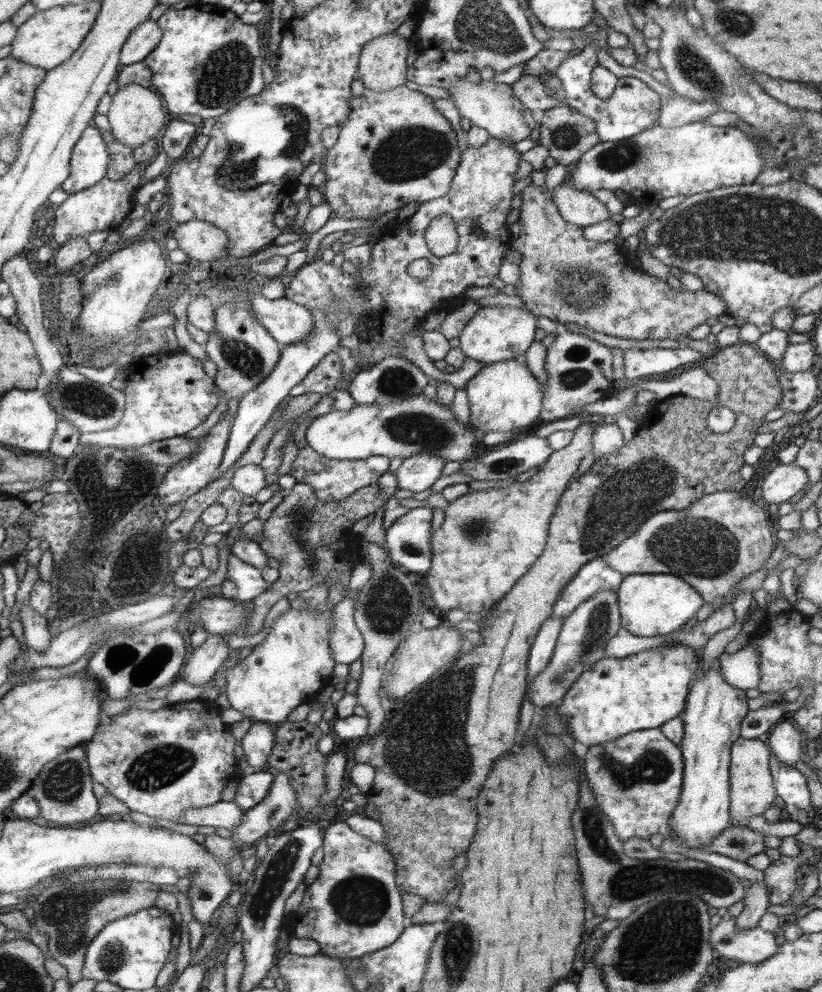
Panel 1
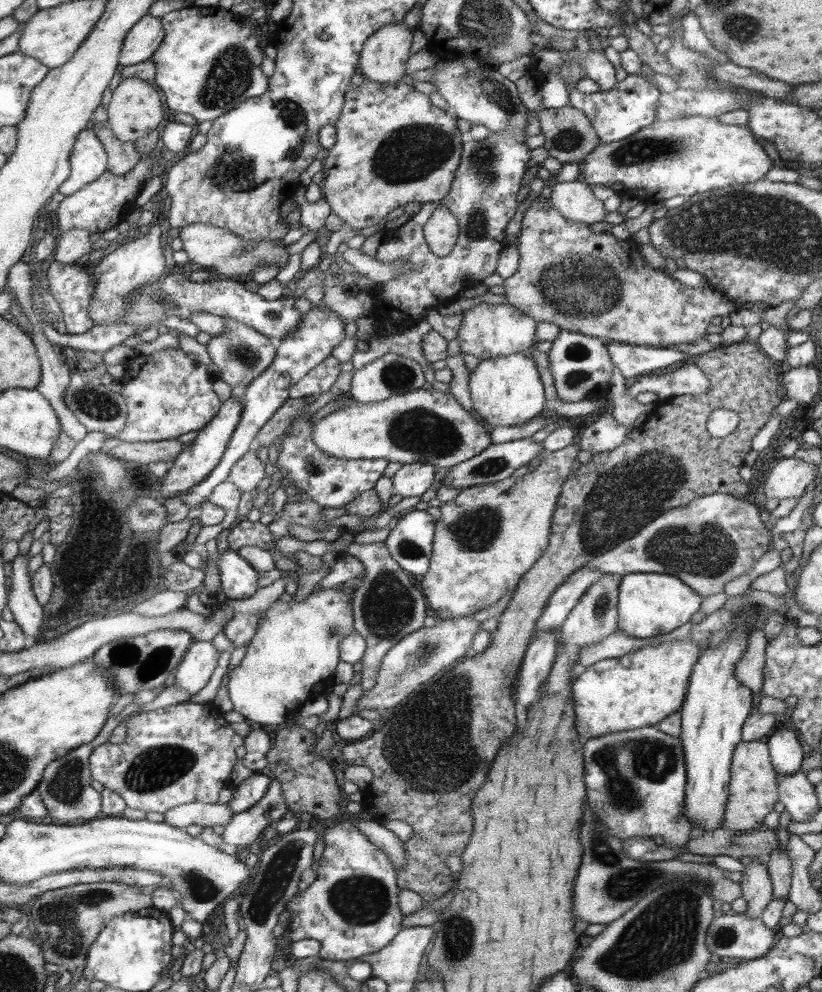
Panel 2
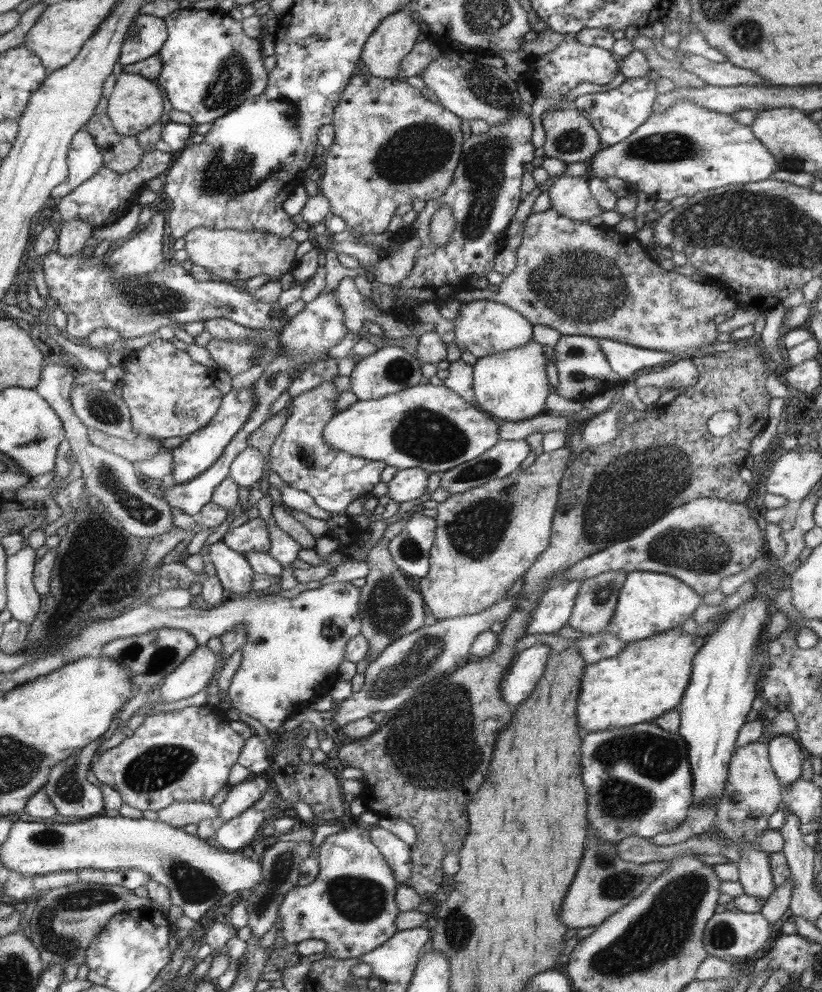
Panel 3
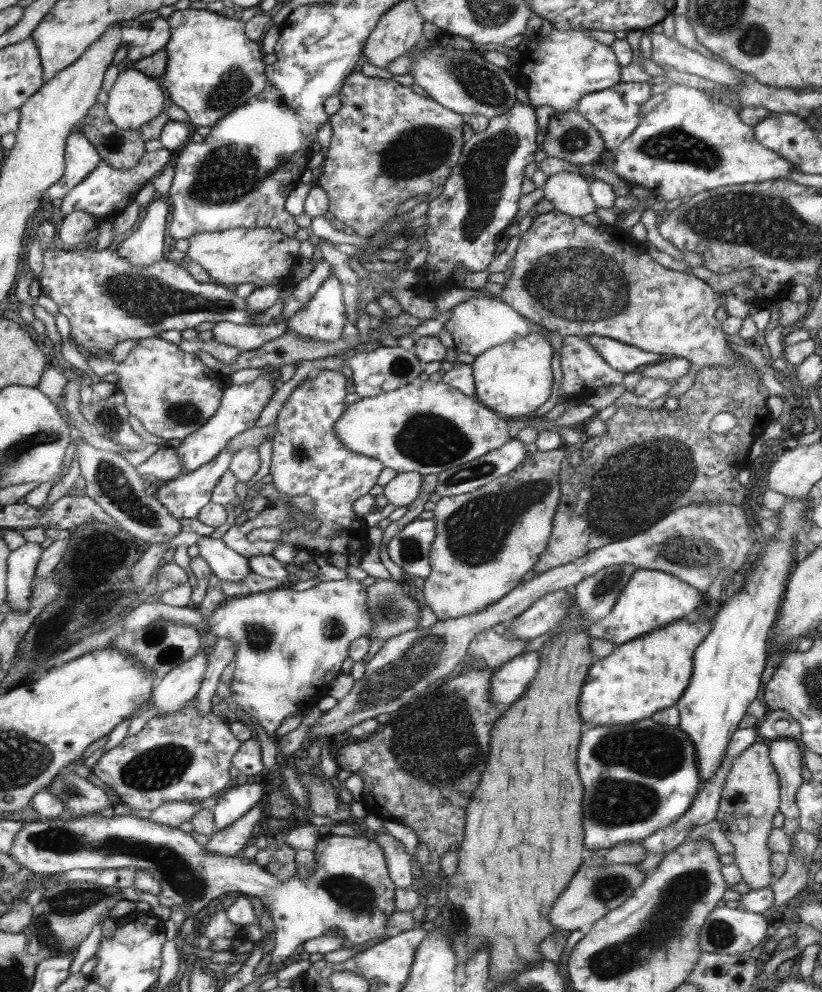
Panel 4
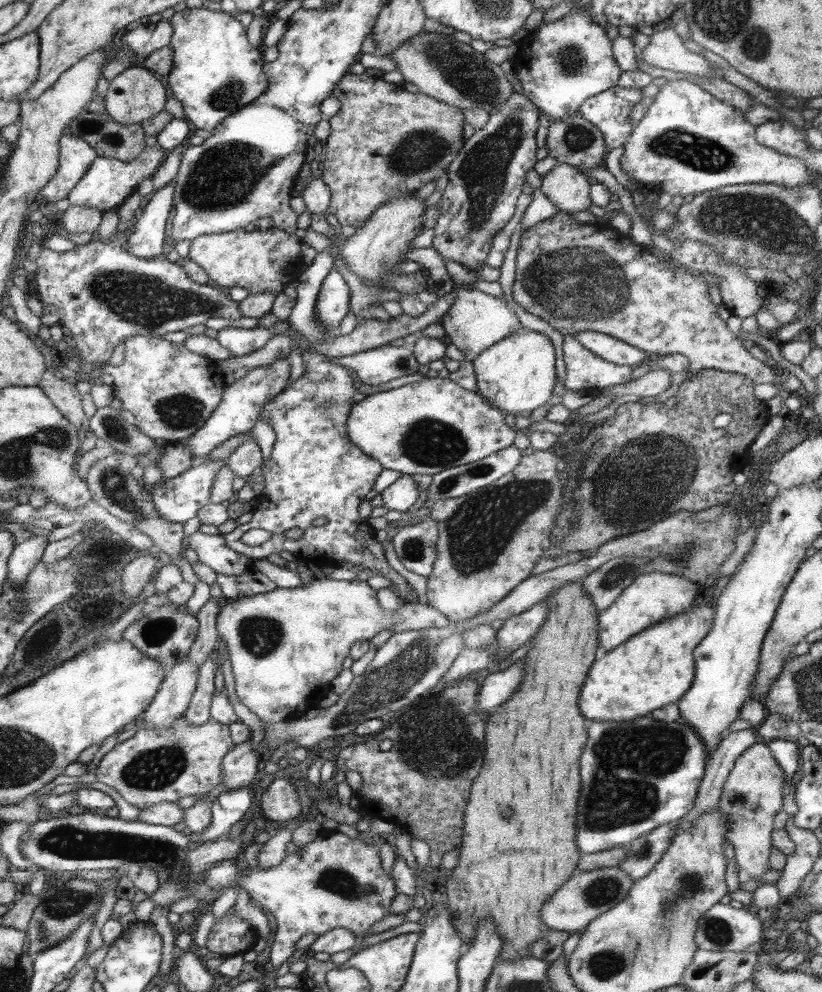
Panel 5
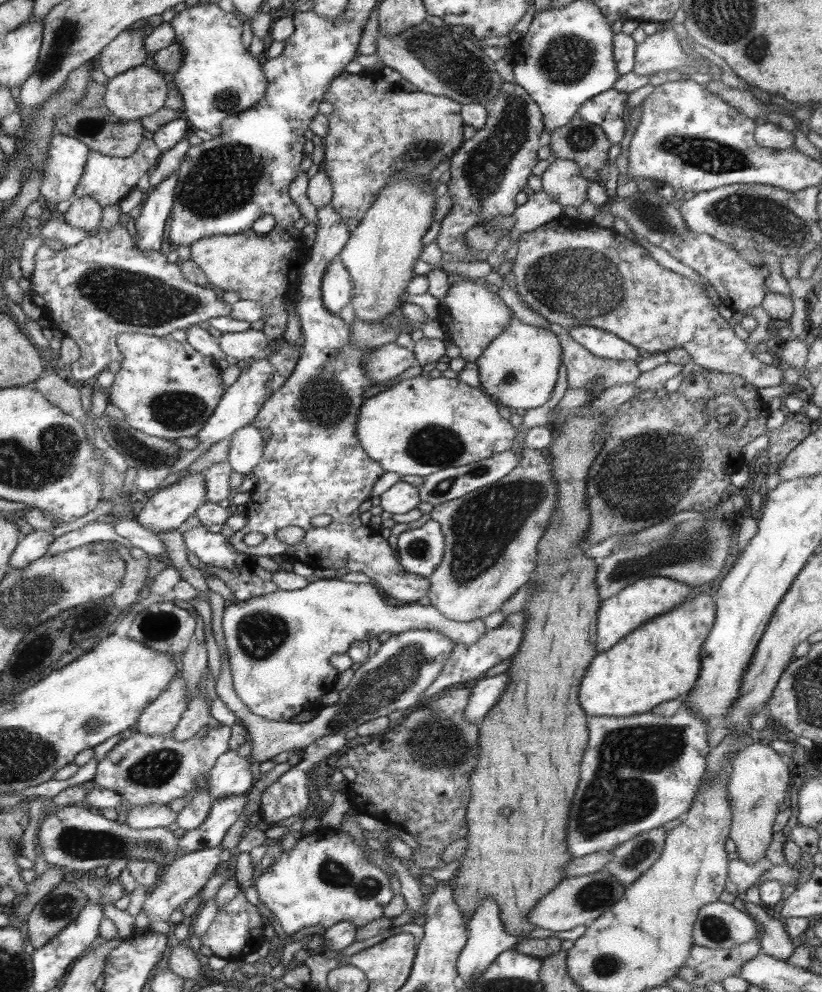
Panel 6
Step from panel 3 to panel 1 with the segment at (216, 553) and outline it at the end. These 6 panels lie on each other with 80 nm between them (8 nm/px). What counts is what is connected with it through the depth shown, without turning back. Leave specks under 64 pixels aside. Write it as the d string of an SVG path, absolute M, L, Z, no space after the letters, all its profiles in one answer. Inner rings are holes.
M230 554L226 580L221 584L222 596L235 601L252 601L271 586L262 577L259 567L251 566Z

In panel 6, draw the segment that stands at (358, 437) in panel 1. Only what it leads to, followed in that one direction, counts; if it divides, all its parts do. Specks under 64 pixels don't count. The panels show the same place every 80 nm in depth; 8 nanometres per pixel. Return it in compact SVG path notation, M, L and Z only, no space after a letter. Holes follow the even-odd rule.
M429 374L422 376L403 379L400 383L393 385L389 389L384 389L374 396L367 398L363 402L362 408L359 410L359 424L357 430L360 443L363 444L363 450L367 452L367 455L371 459L377 461L385 471L397 472L400 476L429 476L429 474L438 472L440 469L446 469L449 467L465 466L474 462L483 461L484 459L494 456L494 454L504 453L514 444L514 436L516 436L516 428L504 420L500 414L498 414L498 406L496 402L490 398L490 395L484 394L482 390L478 388L472 388L468 386L466 382L460 382L457 378L450 379L446 377L430 377Z

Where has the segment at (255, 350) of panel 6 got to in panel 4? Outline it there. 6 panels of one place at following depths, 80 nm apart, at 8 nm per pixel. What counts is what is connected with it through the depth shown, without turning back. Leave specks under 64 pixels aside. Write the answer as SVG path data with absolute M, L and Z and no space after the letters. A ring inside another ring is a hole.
M287 321L268 325L243 325L235 322L215 322L213 339L240 350L254 350L287 332Z

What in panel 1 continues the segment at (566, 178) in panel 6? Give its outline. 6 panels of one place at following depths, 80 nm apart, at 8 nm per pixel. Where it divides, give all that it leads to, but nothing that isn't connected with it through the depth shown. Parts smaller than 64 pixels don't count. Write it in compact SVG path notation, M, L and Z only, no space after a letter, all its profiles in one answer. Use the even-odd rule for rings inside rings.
M563 182L555 187L554 194L554 201L559 207L559 214L562 215L568 223L584 229L610 219L611 212L603 202L600 202L600 199L597 199L593 193L586 192L585 190L576 190L575 186L569 182Z

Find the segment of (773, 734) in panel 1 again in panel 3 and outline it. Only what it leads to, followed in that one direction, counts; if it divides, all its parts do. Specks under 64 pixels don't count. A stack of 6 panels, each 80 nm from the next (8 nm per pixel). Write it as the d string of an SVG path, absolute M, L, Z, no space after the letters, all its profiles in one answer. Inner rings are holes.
M790 735L773 737L767 745L775 775L778 776L785 789L801 777L800 770L806 751L799 741Z

